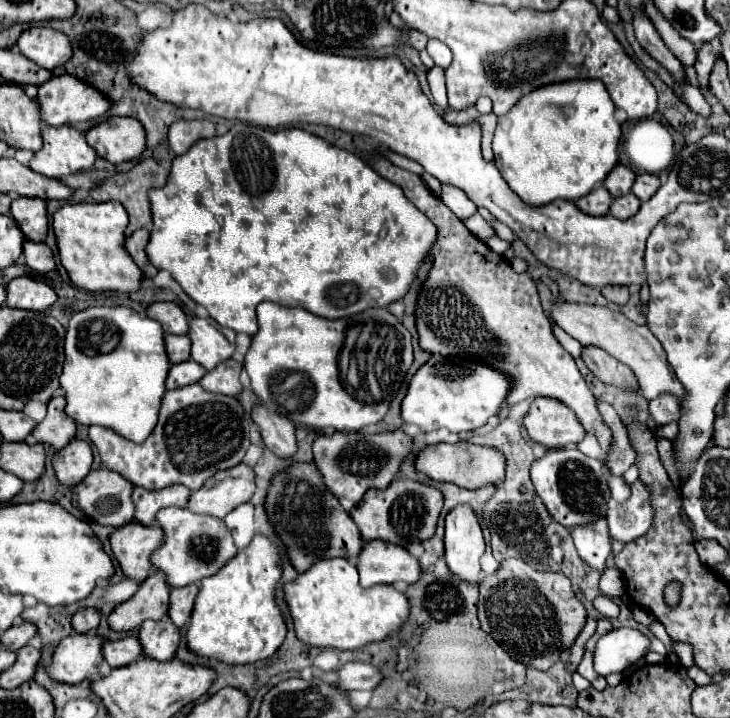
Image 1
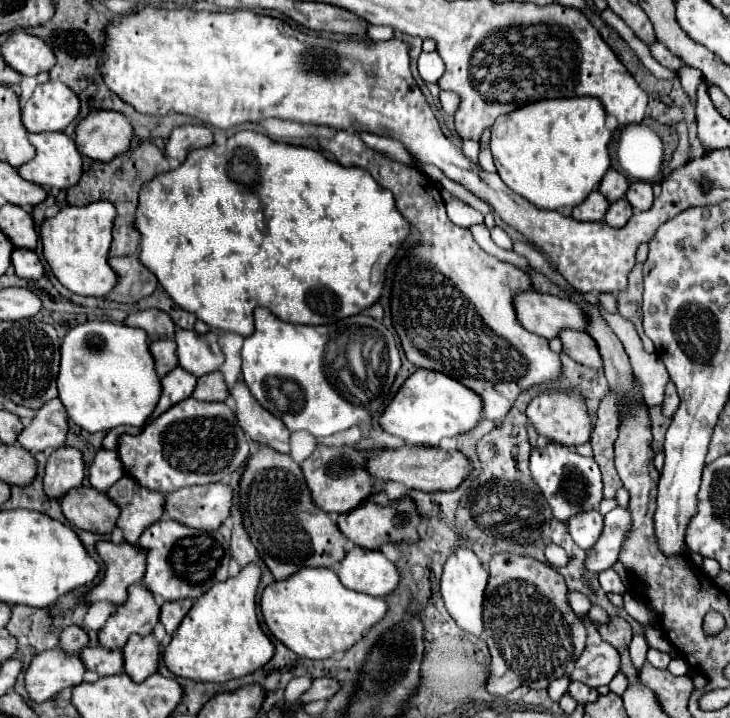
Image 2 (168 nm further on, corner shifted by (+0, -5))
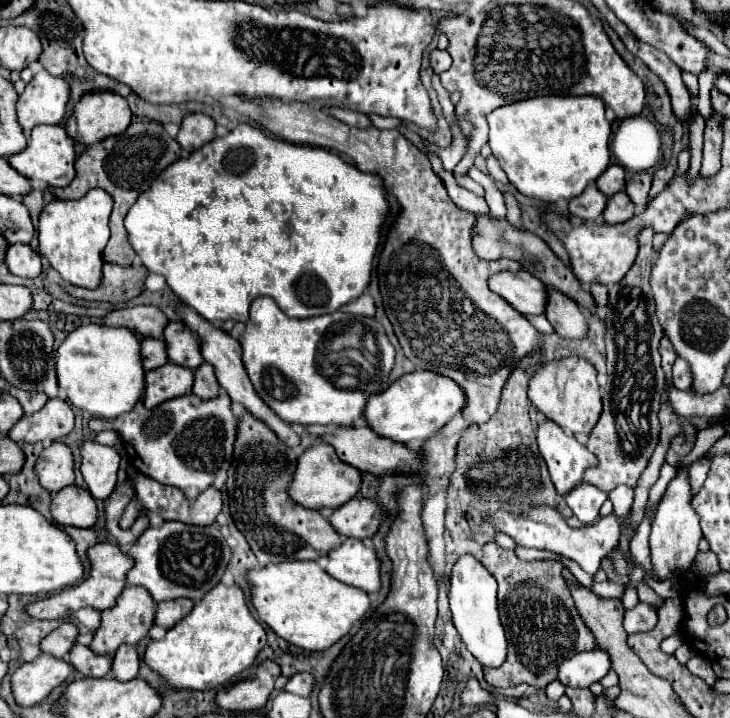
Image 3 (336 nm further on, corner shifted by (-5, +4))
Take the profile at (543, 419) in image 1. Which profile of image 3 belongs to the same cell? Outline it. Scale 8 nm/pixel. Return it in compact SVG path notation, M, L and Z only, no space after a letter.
M567 357L559 361L545 363L529 381L529 399L531 403L545 413L547 419L555 421L569 433L589 433L601 415L601 393L595 381L595 367L583 357Z

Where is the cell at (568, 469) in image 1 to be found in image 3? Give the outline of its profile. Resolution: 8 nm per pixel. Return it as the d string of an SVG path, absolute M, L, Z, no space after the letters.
M553 421L539 425L537 445L559 495L567 495L571 489L581 485L583 471L597 465L595 455L591 455L585 445L581 445L573 435L565 433Z

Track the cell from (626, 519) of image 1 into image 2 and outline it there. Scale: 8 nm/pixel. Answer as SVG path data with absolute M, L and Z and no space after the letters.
M614 508L612 512L608 512L604 516L602 536L598 538L594 548L590 548L590 552L586 554L586 560L584 560L586 570L600 574L602 570L610 568L620 554L628 528L630 528L628 508Z

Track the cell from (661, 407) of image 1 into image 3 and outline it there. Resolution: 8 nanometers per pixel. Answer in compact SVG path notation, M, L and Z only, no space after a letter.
M677 359L673 363L673 385L681 391L687 391L691 387L691 371L683 359Z

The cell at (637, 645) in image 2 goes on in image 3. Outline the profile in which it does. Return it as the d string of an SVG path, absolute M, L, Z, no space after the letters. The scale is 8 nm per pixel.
M639 603L635 609L625 611L625 631L631 633L639 633L639 631L651 631L657 623L657 613L647 605L647 603Z

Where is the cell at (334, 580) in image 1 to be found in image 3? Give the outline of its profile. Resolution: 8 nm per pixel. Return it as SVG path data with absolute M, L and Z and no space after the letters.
M287 561L269 563L247 575L253 591L253 607L263 623L267 623L285 641L307 649L325 651L347 635L355 621L359 621L371 607L367 591L359 591L347 583L339 583L317 561Z

